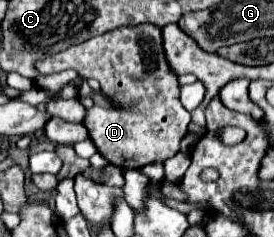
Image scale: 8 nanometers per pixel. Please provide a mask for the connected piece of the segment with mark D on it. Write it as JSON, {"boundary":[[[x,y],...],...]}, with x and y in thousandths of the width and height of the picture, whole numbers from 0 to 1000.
{"boundary":[[[526,97],[350,148],[343,165],[263,190],[241,215],[139,257],[131,291],[153,308],[277,291],[314,333],[358,333],[387,401],[482,443],[482,460],[445,468],[387,468],[358,443],[321,460],[307,527],[394,688],[438,713],[511,713],[650,646],[657,586],[693,527],[693,477],[672,468],[657,435],[657,359],[599,249],[591,148],[577,114]]]}

